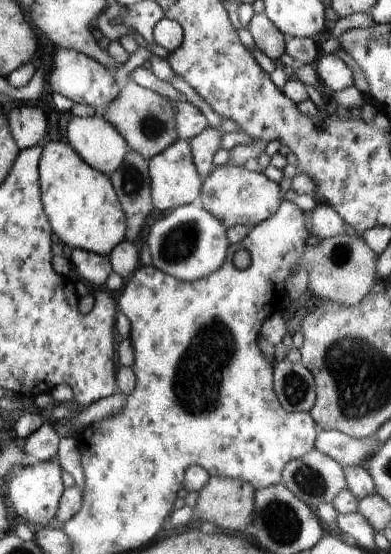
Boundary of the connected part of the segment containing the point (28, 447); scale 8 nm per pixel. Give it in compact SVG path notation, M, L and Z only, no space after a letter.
M42 425L38 431L34 431L30 437L26 437L21 443L23 451L28 457L37 461L50 461L58 459L58 446L61 438L54 431L52 425Z

